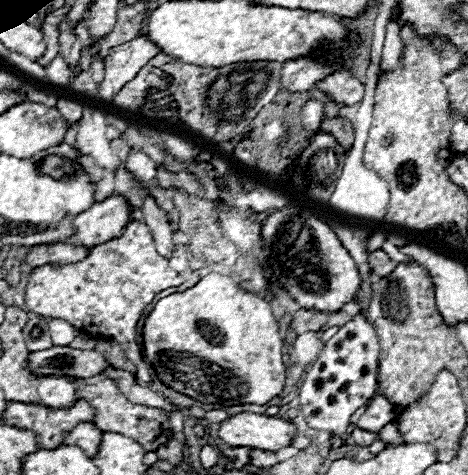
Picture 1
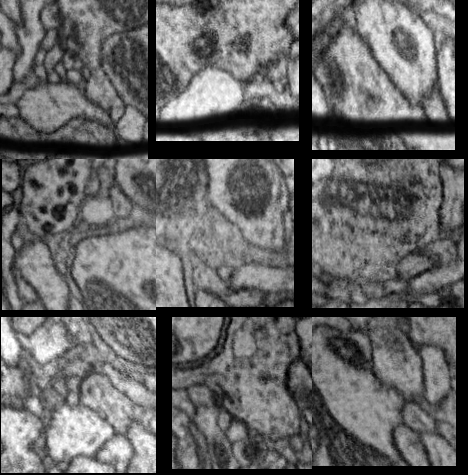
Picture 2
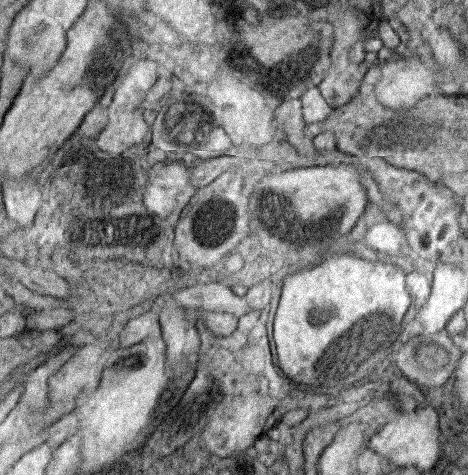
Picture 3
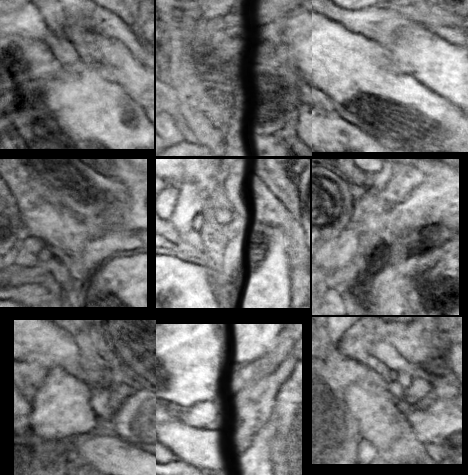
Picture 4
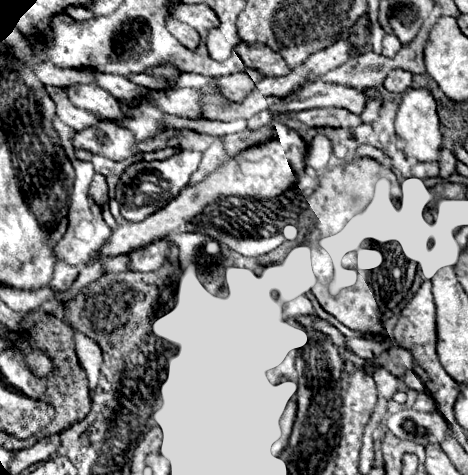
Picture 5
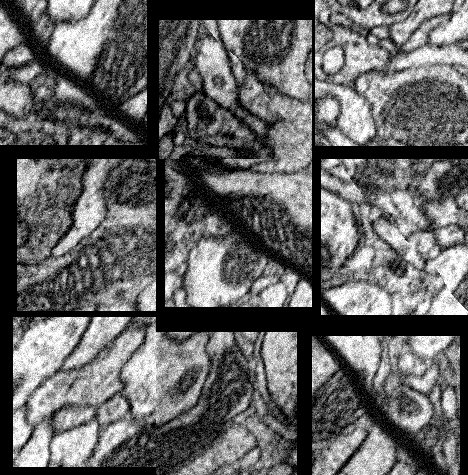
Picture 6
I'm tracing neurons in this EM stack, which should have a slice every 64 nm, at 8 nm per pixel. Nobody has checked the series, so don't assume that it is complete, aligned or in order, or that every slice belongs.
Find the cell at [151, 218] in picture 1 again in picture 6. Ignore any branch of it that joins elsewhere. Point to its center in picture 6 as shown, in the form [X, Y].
[123, 449]

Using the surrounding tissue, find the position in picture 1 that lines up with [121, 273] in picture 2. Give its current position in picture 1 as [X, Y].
[237, 357]

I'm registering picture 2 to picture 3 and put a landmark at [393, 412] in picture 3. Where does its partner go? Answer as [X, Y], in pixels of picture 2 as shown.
[88, 396]

